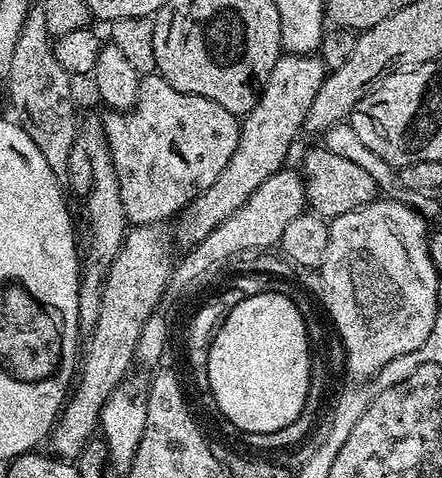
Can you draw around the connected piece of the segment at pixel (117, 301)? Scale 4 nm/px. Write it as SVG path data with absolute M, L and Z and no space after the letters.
M139 224L130 227L126 231L125 241L121 243L121 248L117 251L117 257L113 259L113 264L105 273L105 287L101 290L99 322L91 333L93 341L90 342L89 349L86 352L84 349L83 352L83 361L79 366L79 383L72 389L51 433L53 448L57 451L54 453L58 457L76 458L80 456L82 450L87 446L87 442L94 439L95 433L98 431L101 423L101 411L107 398L111 398L111 394L118 385L126 381L128 376L125 375L128 374L129 367L134 367L139 334L143 334L143 326L148 322L149 317L158 311L157 303L160 302L161 295L166 295L169 282L173 279L175 260L174 257L169 257L168 246L161 244L161 230L155 224Z

